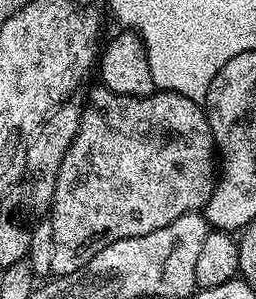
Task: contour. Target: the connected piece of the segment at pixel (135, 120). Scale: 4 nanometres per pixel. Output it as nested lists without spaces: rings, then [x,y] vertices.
[[[104,86],[97,89],[89,96],[89,104],[84,105],[81,113],[81,125],[75,140],[63,158],[63,166],[59,166],[59,182],[55,186],[55,194],[51,205],[51,230],[55,234],[55,254],[51,261],[52,275],[72,276],[87,266],[99,250],[111,246],[111,242],[119,242],[123,238],[135,238],[143,234],[151,234],[151,230],[159,230],[159,226],[167,226],[167,222],[175,222],[175,218],[183,218],[188,212],[201,212],[211,198],[215,183],[215,145],[209,120],[205,117],[205,109],[200,103],[187,98],[178,92],[162,92],[155,90],[150,96],[120,96]]]

